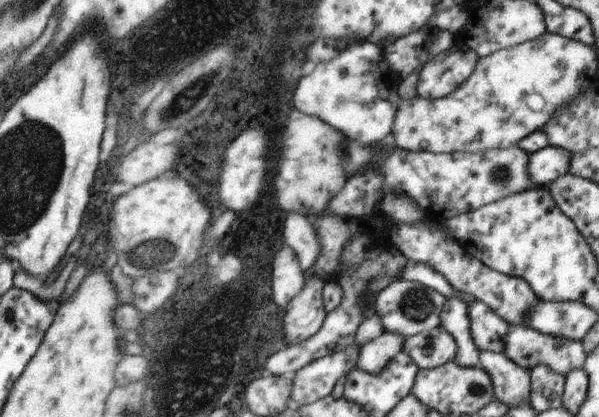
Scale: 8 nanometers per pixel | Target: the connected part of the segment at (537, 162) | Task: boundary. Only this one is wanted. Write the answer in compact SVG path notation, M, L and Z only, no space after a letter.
M543 147L529 155L527 159L527 177L535 183L537 189L547 187L553 179L567 175L571 153L559 147Z

